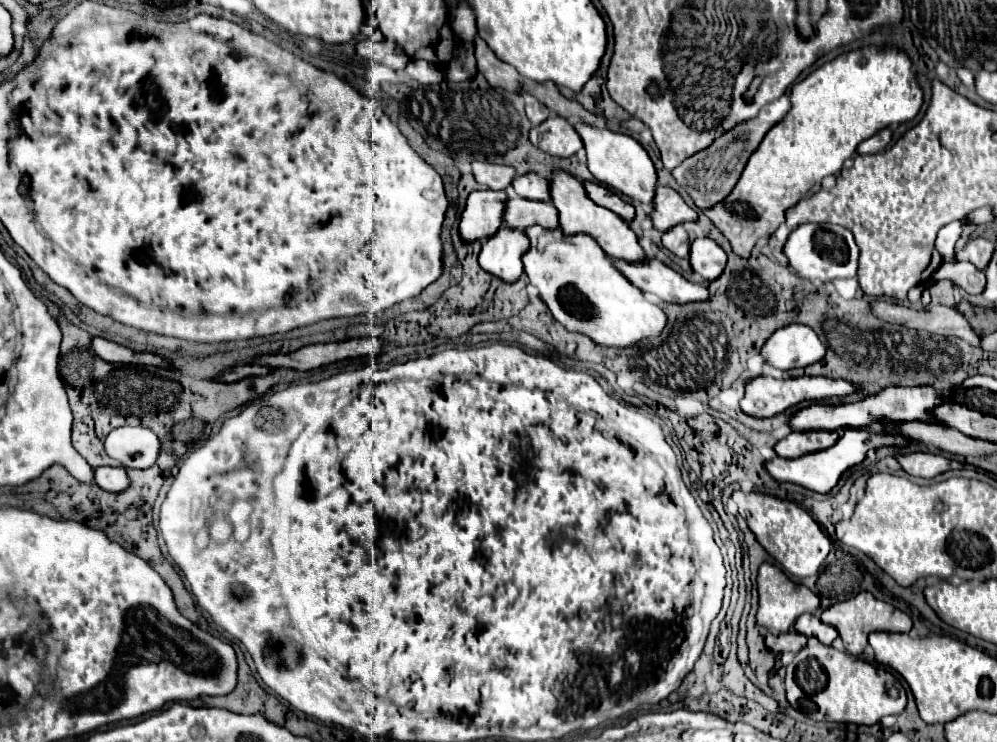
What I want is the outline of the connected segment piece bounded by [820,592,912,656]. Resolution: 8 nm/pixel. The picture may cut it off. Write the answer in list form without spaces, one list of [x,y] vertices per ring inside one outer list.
[[[860,592],[858,596],[846,600],[846,602],[836,602],[832,604],[830,608],[826,608],[822,612],[822,622],[824,624],[830,624],[838,630],[840,638],[844,640],[844,648],[846,652],[858,656],[862,654],[862,650],[866,648],[868,644],[868,634],[870,632],[876,632],[876,630],[884,630],[884,632],[910,632],[912,630],[912,620],[908,614],[896,610],[894,606],[882,602],[882,600],[876,600],[872,594],[868,592]]]

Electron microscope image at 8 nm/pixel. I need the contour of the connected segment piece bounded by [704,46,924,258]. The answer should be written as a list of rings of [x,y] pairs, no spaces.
[[[866,46],[840,54],[832,62],[826,62],[814,70],[808,78],[794,84],[792,88],[792,110],[784,120],[768,130],[758,150],[750,156],[736,188],[718,206],[704,210],[704,214],[714,222],[714,226],[730,240],[732,250],[748,258],[758,238],[770,238],[776,228],[784,222],[784,212],[794,206],[812,186],[820,184],[826,176],[834,176],[842,170],[844,162],[854,156],[856,146],[874,136],[878,130],[890,124],[902,124],[912,120],[922,106],[922,88],[912,70],[912,60],[904,50],[892,46]]]

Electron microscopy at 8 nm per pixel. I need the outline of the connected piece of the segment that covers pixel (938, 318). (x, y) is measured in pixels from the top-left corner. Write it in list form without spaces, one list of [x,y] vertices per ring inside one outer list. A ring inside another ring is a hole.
[[[876,302],[874,314],[892,324],[904,324],[906,328],[940,336],[956,336],[972,346],[980,346],[980,336],[970,328],[966,318],[956,308],[932,306],[928,310],[910,310],[890,302]]]

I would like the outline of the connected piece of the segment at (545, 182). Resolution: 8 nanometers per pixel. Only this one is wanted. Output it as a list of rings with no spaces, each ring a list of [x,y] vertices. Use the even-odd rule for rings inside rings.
[[[522,174],[514,178],[512,186],[522,198],[550,202],[550,180],[548,178],[542,178],[538,174]]]

